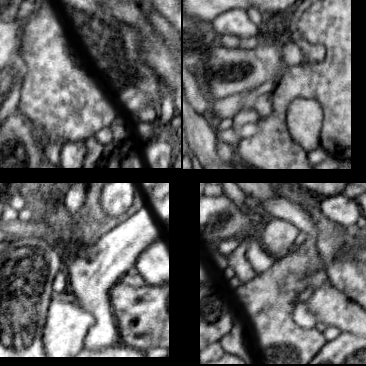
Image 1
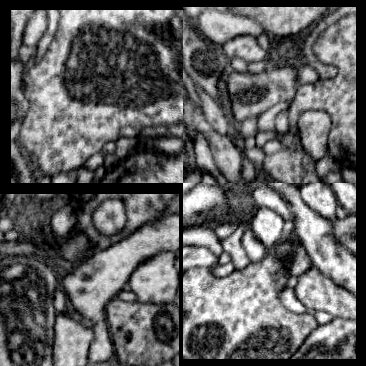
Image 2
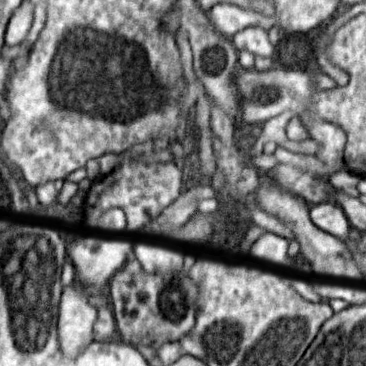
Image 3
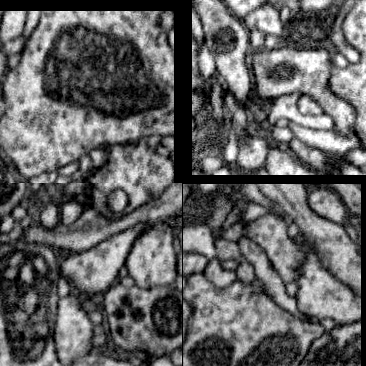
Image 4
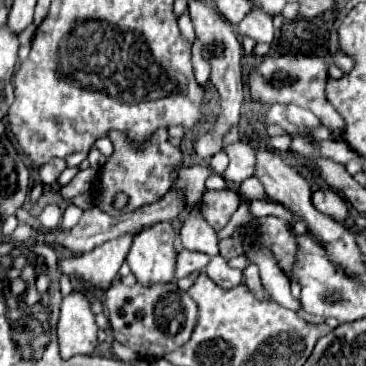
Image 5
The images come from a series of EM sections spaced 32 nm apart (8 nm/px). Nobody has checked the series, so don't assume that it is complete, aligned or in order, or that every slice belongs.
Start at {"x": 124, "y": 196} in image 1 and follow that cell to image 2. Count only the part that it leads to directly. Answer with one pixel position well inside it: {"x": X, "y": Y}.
{"x": 110, "y": 218}

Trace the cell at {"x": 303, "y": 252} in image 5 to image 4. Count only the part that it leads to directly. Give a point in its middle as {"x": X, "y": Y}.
{"x": 320, "y": 295}

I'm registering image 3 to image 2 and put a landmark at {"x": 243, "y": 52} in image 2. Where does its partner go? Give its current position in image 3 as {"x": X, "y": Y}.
{"x": 252, "y": 47}

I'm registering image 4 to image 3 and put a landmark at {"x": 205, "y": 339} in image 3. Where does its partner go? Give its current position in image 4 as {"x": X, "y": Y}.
{"x": 197, "y": 353}

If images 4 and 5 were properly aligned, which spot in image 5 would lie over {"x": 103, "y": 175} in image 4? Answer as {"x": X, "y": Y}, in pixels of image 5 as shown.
{"x": 113, "y": 164}

